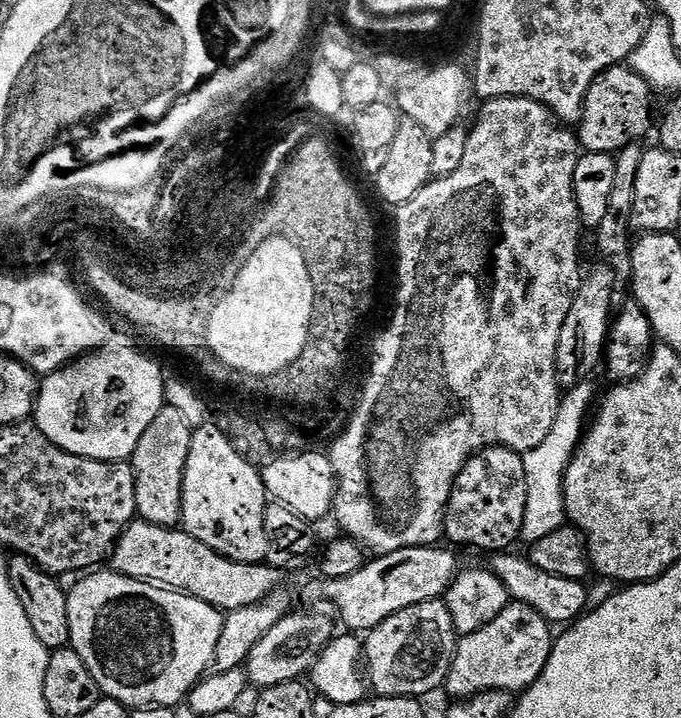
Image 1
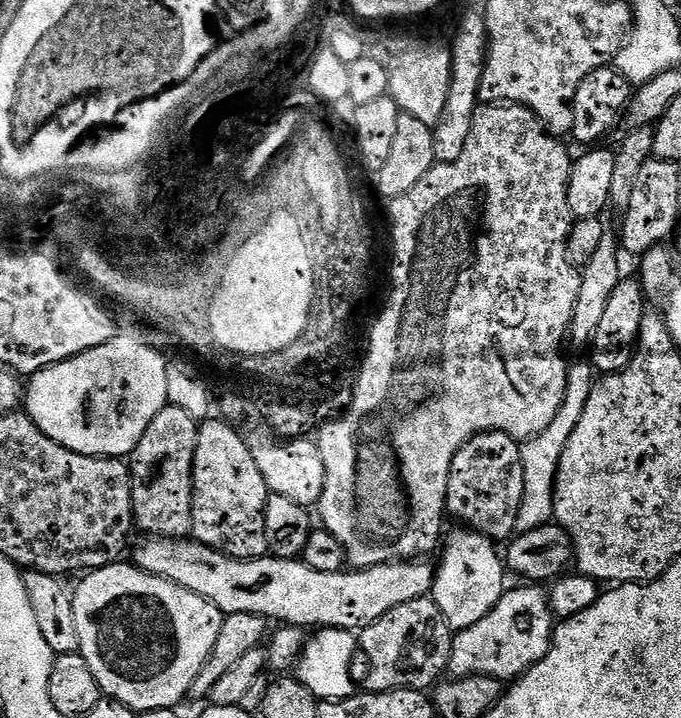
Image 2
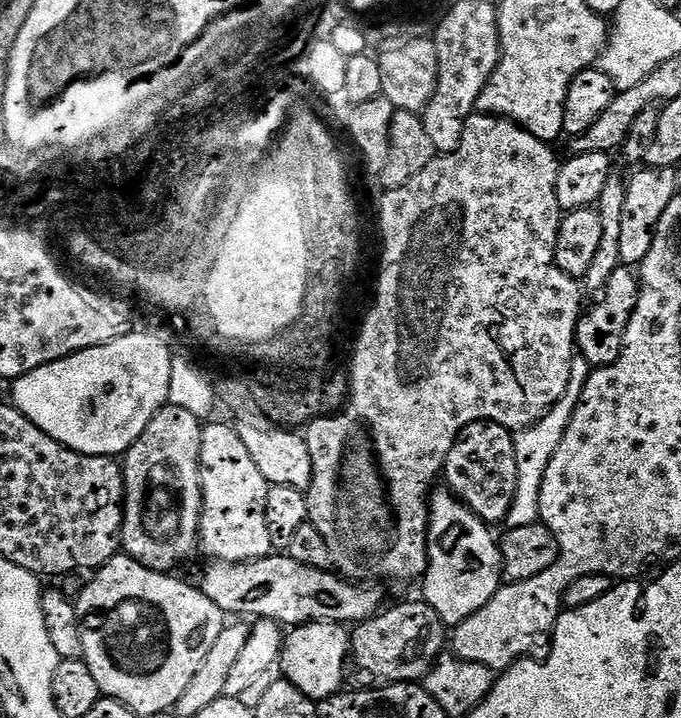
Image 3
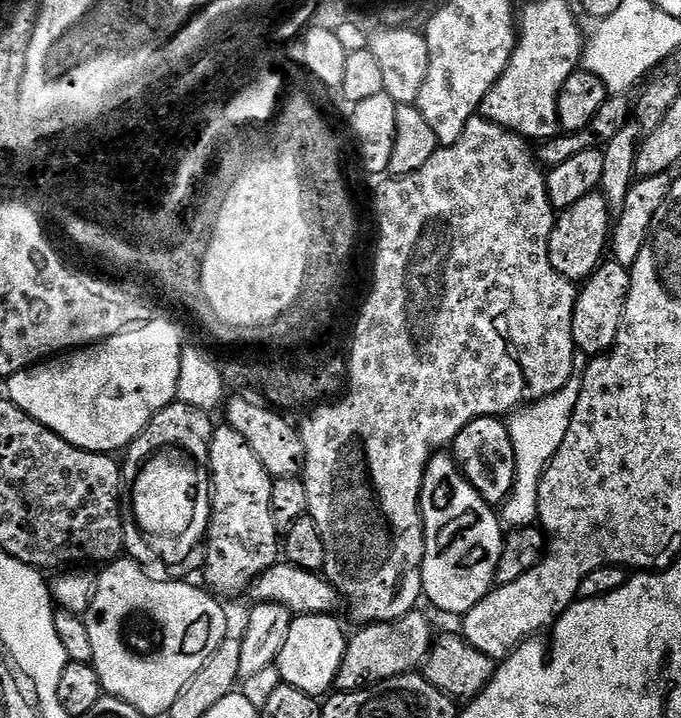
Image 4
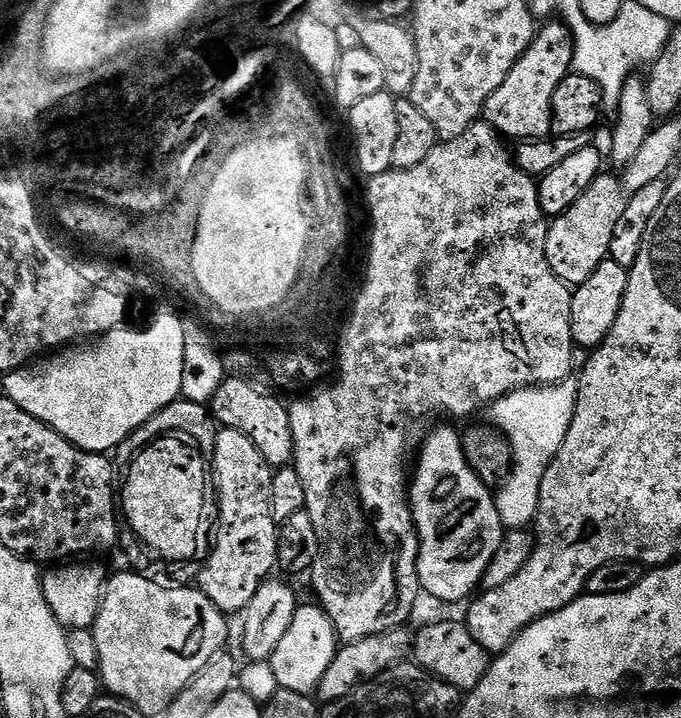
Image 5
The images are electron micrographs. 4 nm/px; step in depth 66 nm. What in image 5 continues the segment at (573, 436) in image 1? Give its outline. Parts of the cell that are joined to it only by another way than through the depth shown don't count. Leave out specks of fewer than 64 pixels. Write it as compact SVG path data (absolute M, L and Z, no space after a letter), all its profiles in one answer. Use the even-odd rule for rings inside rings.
M569 378L558 384L520 388L490 405L491 423L506 435L512 447L511 472L495 493L498 514L505 529L524 530L535 521L542 478L558 450L562 450L562 442L566 442L566 432L574 418L576 386L577 381Z

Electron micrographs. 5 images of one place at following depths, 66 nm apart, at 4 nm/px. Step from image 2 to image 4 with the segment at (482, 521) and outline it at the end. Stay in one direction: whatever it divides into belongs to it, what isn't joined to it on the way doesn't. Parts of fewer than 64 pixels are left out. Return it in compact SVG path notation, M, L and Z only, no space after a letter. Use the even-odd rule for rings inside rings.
M479 416L457 434L450 452L460 472L478 490L485 501L493 506L501 505L512 492L517 464L513 442L509 438L507 423L494 416Z

